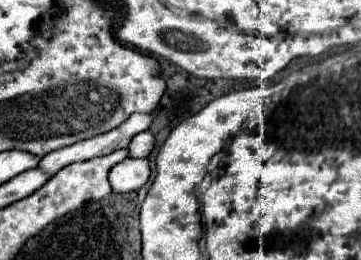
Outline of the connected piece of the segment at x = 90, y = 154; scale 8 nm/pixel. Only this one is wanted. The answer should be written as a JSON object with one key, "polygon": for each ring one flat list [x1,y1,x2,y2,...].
{"polygon":[[141,113,131,115,127,123,119,125,119,129,107,131,107,133,103,133,99,137,79,141,75,145,69,145,69,147,57,149,55,153,45,155,39,161,39,169,43,169,49,177,53,177,59,169,63,169,63,167,67,167,71,163,87,161,87,159,101,157,101,155,107,155,107,153,113,153,117,149,127,147,131,137,141,133,141,131,147,131,149,125,151,125,151,115,141,115]]}

